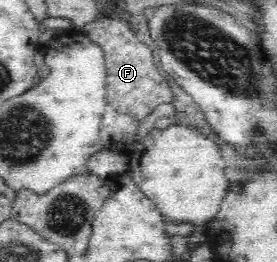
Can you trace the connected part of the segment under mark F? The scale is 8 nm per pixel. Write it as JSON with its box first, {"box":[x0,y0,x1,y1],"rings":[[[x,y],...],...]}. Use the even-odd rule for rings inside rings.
{"box":[83,17,175,124],"rings":[[[98,17],[84,26],[83,33],[104,52],[106,104],[117,114],[124,114],[139,124],[161,104],[173,103],[175,96],[167,80],[159,73],[153,59],[153,46],[142,41],[127,20]]]}

